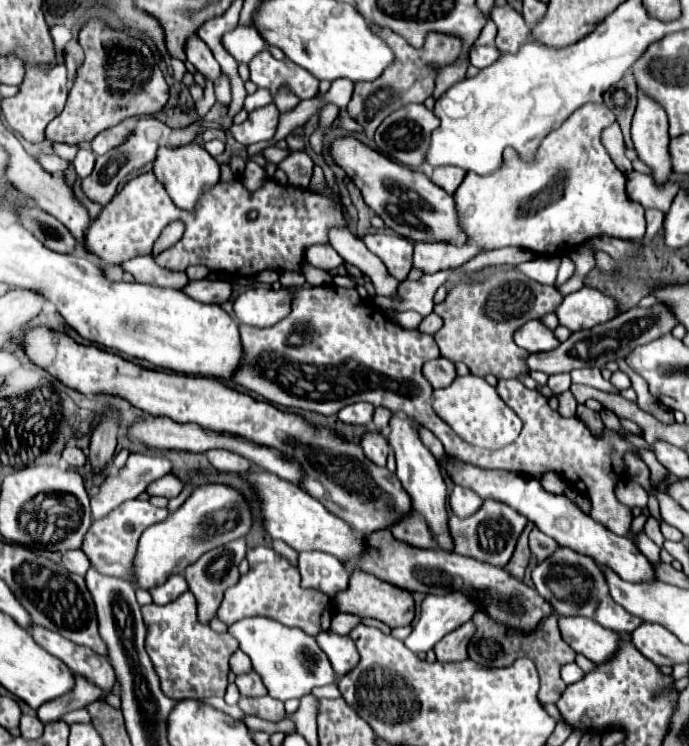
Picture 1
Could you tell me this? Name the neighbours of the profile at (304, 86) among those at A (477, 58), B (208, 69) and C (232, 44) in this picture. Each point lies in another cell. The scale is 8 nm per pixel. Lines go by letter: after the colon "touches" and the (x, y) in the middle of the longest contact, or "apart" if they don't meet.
A: apart
B: apart
C: touches (255, 55)

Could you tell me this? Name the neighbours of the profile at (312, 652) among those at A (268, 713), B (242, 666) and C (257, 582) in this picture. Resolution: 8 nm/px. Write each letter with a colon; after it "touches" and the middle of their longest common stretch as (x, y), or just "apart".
A: touches (275, 698)
B: touches (248, 657)
C: touches (277, 622)

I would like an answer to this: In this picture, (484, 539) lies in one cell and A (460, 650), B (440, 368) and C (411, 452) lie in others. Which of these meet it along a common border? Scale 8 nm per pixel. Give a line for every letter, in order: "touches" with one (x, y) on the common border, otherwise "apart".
A: apart
B: apart
C: touches (450, 534)

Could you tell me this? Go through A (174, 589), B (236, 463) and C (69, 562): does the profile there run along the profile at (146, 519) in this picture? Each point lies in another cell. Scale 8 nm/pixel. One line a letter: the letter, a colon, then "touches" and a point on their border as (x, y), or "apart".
A: apart
B: apart
C: touches (86, 555)

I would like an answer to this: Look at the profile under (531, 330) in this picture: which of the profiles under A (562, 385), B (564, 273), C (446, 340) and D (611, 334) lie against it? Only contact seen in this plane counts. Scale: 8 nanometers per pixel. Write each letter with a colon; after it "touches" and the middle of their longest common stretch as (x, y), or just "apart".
A: apart
B: apart
C: touches (519, 328)
D: touches (547, 350)

